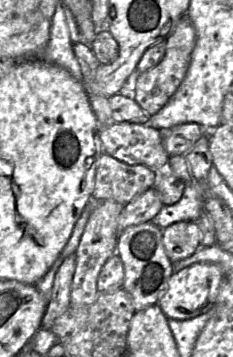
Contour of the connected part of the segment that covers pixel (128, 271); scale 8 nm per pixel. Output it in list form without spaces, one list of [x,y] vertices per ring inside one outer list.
[[[153,221],[127,227],[119,234],[117,254],[124,265],[123,289],[131,296],[135,311],[157,304],[173,273],[172,262],[163,245],[163,229]]]

